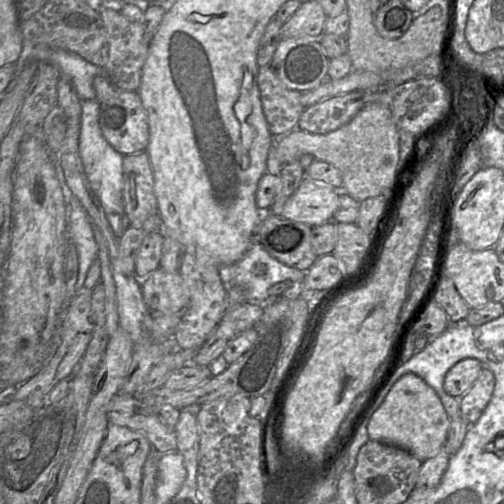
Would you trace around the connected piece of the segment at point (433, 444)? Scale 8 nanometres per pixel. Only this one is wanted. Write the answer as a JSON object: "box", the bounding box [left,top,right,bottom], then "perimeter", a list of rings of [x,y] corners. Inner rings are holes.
{"box":[368,373,450,462],"perimeter":[[[407,373],[394,384],[371,417],[368,435],[370,440],[401,447],[424,462],[444,447],[450,421],[437,392],[420,376]]]}

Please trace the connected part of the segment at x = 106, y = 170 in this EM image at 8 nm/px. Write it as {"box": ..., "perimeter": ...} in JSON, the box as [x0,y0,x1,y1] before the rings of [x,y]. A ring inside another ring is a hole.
{"box":[79,99,124,215],"perimeter":[[[97,99],[82,101],[80,120],[79,155],[85,175],[92,191],[99,199],[105,214],[117,213],[124,215],[123,200],[123,159],[104,138],[99,126],[100,103]]]}

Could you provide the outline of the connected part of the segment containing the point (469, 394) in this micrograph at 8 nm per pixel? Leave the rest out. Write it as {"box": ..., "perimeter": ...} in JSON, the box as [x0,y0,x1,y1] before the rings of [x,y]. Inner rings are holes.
{"box":[459,367,495,426],"perimeter":[[[483,367],[470,389],[459,398],[459,411],[469,426],[475,424],[487,407],[495,387],[495,377]]]}

